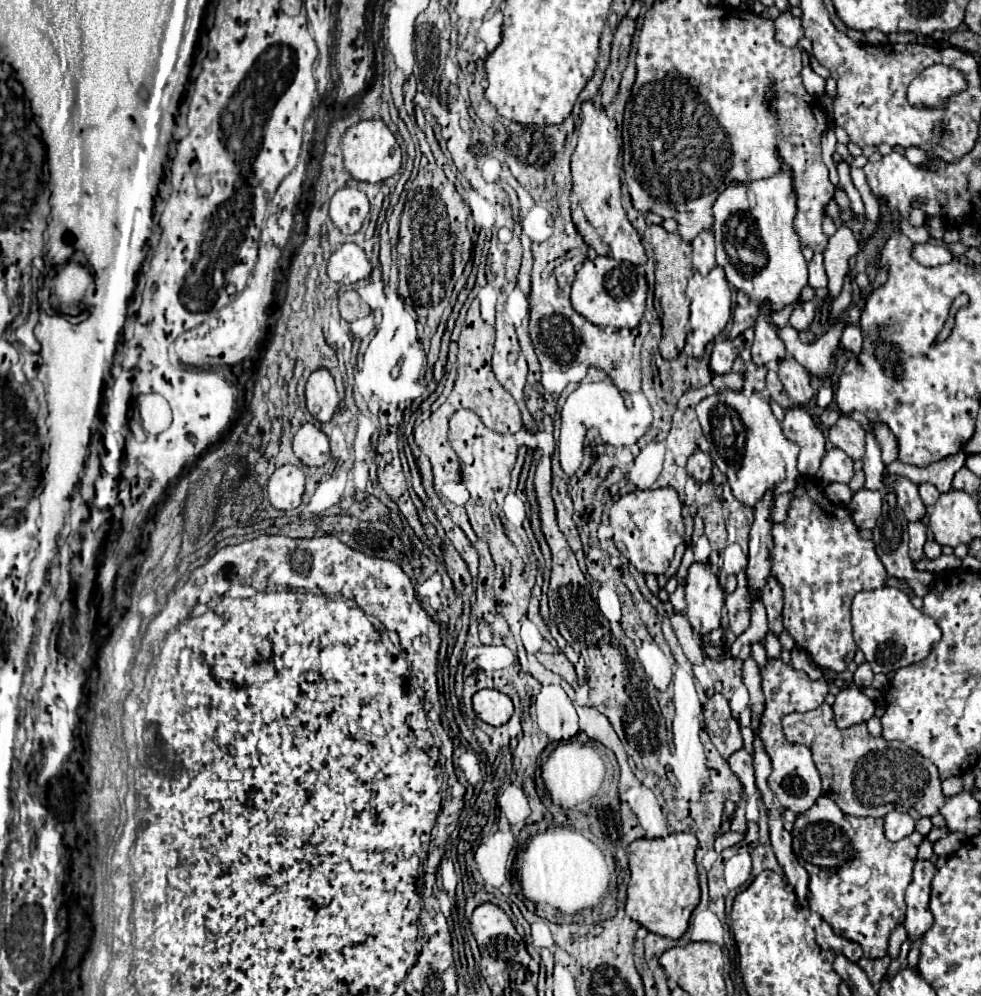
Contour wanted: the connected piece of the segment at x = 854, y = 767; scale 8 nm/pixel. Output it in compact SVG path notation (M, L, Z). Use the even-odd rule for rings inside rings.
M828 703L806 713L786 715L782 727L790 743L810 747L816 769L822 777L822 793L828 795L846 815L884 817L888 811L904 811L910 817L920 819L936 815L946 801L934 763L898 741L884 741L882 737L870 735L866 723L848 729L836 727L834 711Z

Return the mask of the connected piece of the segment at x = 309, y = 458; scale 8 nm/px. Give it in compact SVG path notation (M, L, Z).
M312 423L302 425L300 431L294 435L294 455L306 467L324 465L330 459L328 437L318 427L314 427Z

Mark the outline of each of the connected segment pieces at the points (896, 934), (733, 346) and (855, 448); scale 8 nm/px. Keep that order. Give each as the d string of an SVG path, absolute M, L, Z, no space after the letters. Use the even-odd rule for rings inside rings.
M902 923L900 925L896 925L896 929L892 931L892 935L890 935L890 947L888 947L888 955L892 957L892 959L896 959L898 957L898 953L900 953L900 947L902 947L902 943L904 943L904 939L908 937L908 933L906 933L906 929L902 927Z
M742 337L716 341L714 349L712 349L712 355L710 355L710 369L712 369L712 373L718 373L718 375L728 373L732 369L732 363L738 357L742 347L744 347Z
M840 415L836 425L830 427L828 441L832 447L842 449L854 461L864 457L864 431L854 419L846 415Z

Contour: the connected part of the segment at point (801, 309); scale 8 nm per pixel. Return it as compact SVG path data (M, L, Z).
M812 301L800 303L800 305L794 309L792 317L790 317L790 325L792 325L798 333L800 333L800 331L808 331L810 325L812 325L812 321L814 321L814 317L816 317L816 305L814 305Z

